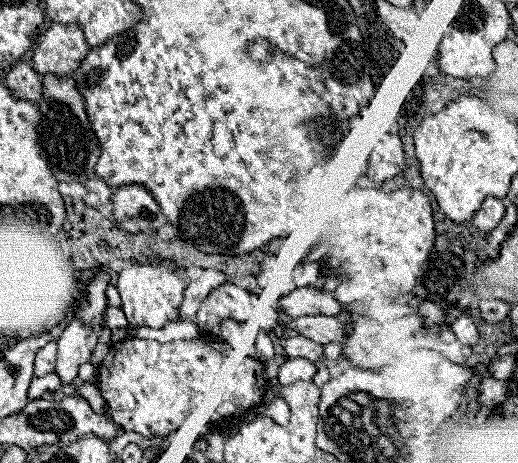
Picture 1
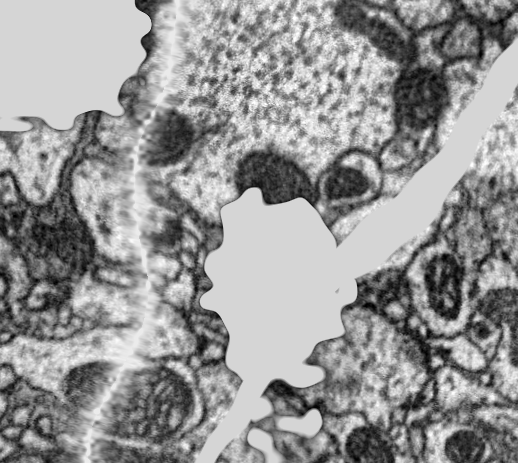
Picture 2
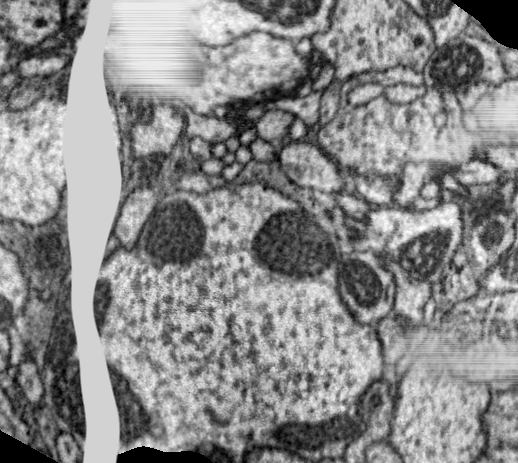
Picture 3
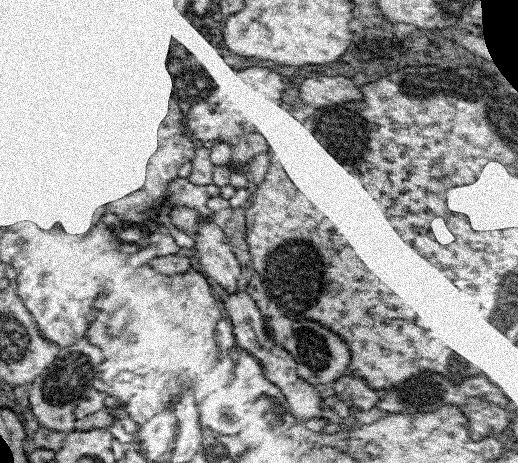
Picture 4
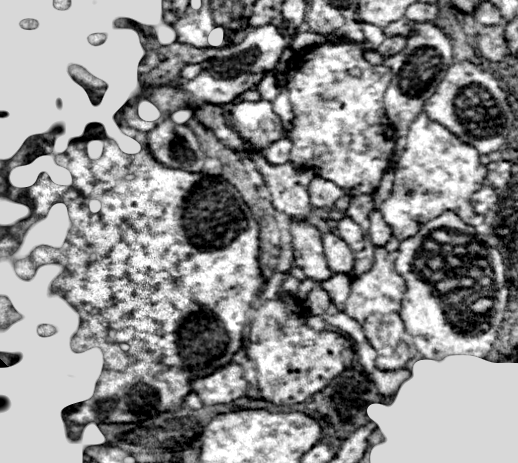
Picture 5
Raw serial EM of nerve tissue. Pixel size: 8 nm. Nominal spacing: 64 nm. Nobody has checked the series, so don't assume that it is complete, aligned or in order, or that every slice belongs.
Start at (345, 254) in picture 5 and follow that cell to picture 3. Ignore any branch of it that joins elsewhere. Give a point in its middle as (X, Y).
(272, 125)

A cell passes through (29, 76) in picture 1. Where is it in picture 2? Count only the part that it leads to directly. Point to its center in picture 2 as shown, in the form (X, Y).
(462, 41)

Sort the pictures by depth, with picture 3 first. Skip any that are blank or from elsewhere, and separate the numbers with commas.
3, 4, 2, 5, 1

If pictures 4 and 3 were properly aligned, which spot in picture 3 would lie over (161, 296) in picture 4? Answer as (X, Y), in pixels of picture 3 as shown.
(356, 117)

